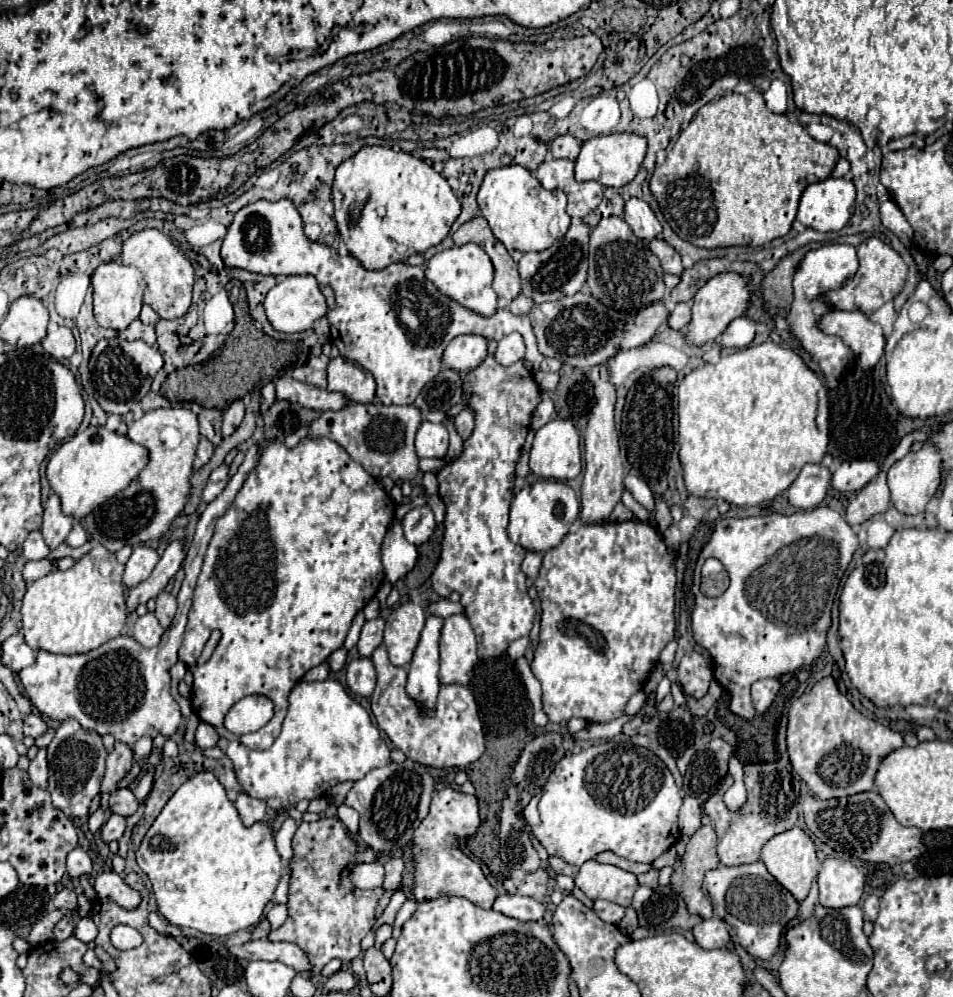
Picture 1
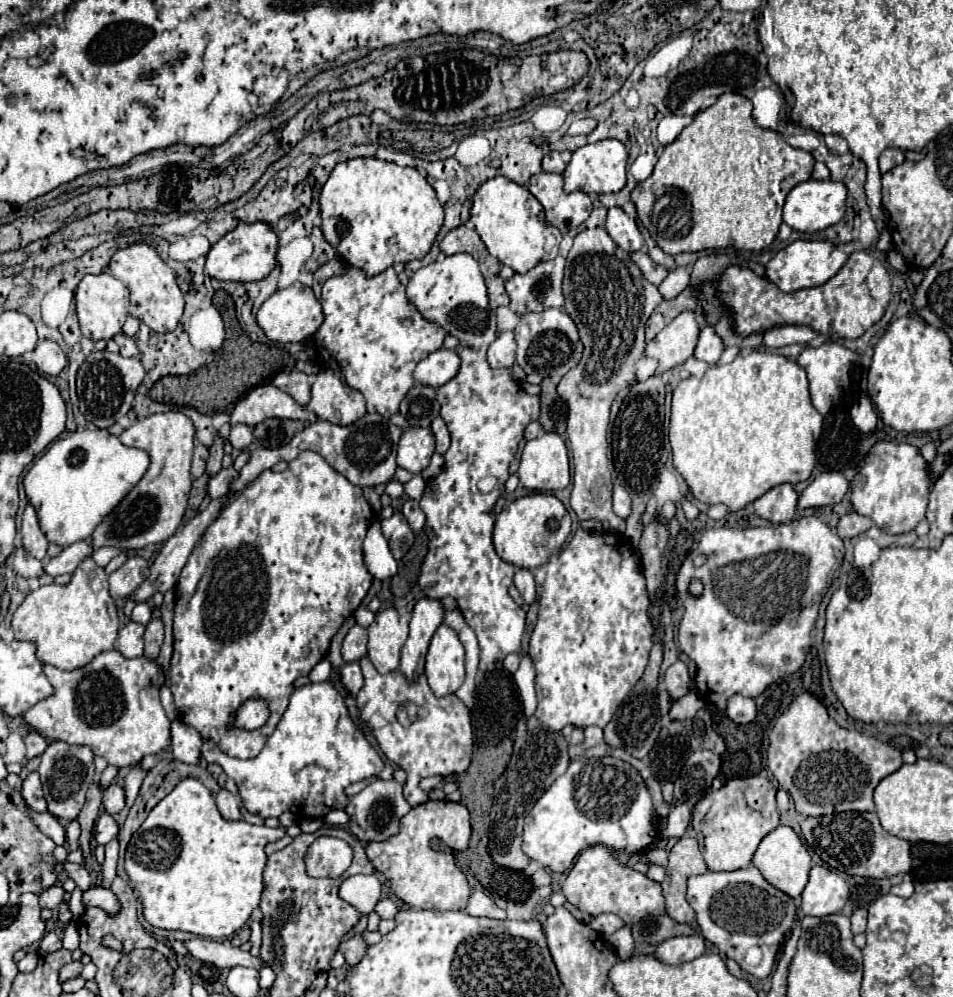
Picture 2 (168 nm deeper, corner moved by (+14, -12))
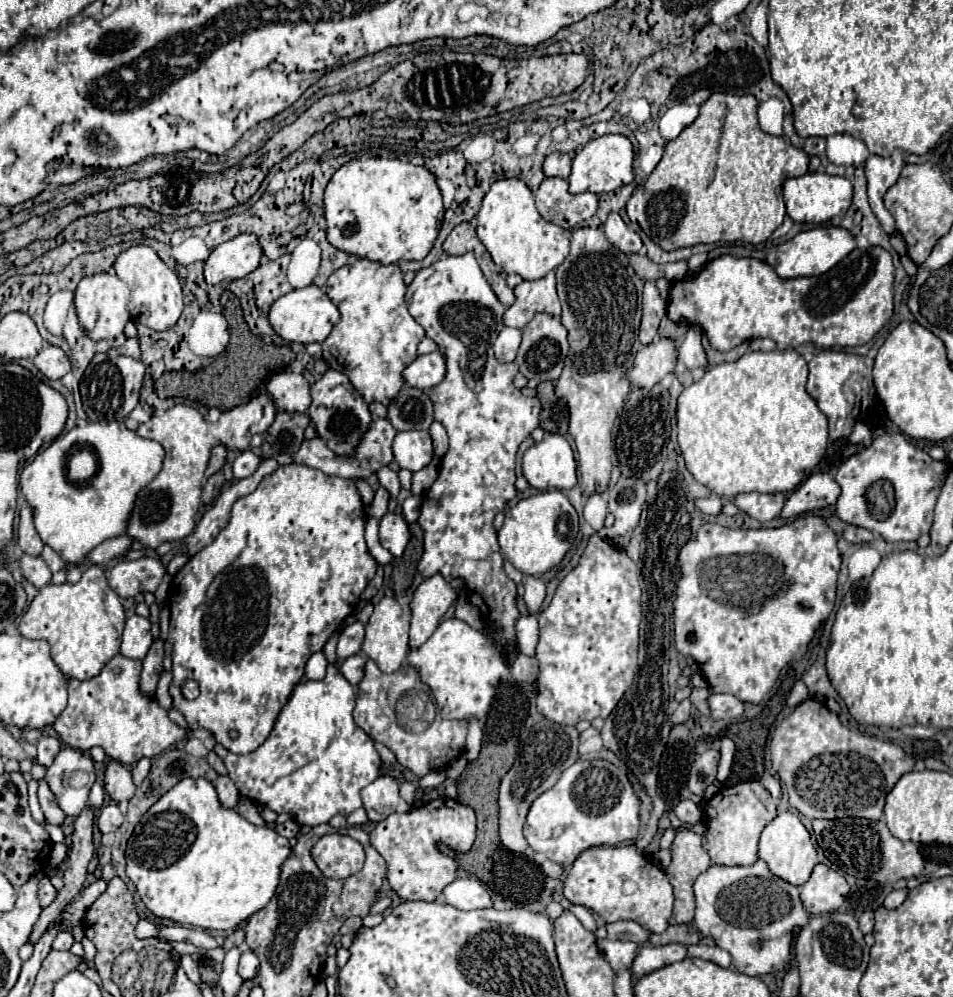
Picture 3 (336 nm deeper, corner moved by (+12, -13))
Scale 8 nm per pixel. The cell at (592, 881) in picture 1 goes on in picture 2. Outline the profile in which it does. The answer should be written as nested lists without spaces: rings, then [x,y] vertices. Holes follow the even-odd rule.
[[[593,845],[579,853],[573,869],[563,883],[563,895],[571,905],[593,917],[601,913],[615,913],[629,925],[641,921],[645,915],[665,913],[661,885],[657,881],[651,881],[647,875],[619,863],[615,853],[605,845]]]

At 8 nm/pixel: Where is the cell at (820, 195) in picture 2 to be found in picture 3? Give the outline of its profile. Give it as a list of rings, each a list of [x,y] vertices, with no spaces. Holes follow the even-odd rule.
[[[809,172],[799,178],[789,178],[783,184],[783,198],[787,206],[787,216],[799,224],[823,224],[835,216],[845,216],[851,206],[853,186],[847,178],[831,176],[827,172]]]

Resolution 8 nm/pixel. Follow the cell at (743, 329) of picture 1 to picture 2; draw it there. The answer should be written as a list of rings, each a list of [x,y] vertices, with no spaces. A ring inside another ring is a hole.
[[[703,325],[699,331],[697,347],[693,351],[693,357],[699,361],[705,361],[707,365],[715,365],[723,353],[723,341],[721,337],[713,331],[711,325]]]

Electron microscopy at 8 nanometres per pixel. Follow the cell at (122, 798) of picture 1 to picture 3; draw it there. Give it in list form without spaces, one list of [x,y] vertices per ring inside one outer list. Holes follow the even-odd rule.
[[[107,762],[105,772],[105,792],[113,802],[129,802],[135,796],[135,784],[131,772],[119,762]]]

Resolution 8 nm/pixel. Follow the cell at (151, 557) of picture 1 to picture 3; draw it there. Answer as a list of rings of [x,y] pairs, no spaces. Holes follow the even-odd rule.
[[[143,556],[139,560],[119,560],[109,576],[109,586],[121,596],[131,598],[139,592],[155,592],[165,574],[165,566],[159,558]]]

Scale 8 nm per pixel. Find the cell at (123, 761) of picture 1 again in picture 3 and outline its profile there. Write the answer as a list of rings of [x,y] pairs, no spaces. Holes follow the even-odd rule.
[[[87,806],[75,822],[75,832],[73,832],[73,844],[71,844],[71,852],[69,852],[69,860],[67,860],[67,868],[63,874],[65,886],[63,890],[59,890],[57,898],[41,912],[29,942],[35,944],[43,932],[47,930],[47,926],[57,920],[57,916],[63,912],[63,908],[83,890],[85,880],[87,880],[87,870],[89,870],[89,862],[93,860],[95,854],[95,846],[93,846],[93,822],[95,822],[95,810],[91,806]]]

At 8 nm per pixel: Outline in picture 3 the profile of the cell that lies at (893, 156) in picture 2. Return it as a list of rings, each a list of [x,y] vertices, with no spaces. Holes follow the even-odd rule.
[[[895,150],[889,158],[881,156],[869,156],[867,166],[865,166],[865,176],[867,176],[867,192],[869,192],[869,204],[875,212],[875,216],[881,222],[881,228],[887,234],[895,232],[895,220],[891,212],[883,206],[883,194],[899,180],[901,168],[903,168],[903,152]]]

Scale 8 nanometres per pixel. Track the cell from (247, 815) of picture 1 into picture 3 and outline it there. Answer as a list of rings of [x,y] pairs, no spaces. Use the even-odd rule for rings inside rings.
[[[219,776],[215,782],[215,790],[219,794],[219,802],[225,806],[225,808],[237,808],[237,802],[239,802],[239,790],[237,786],[231,782],[229,776]]]

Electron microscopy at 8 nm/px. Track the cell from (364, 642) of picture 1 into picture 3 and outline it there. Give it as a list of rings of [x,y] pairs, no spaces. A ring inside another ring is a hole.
[[[353,622],[349,624],[341,636],[339,636],[339,642],[337,642],[337,658],[339,660],[345,660],[349,656],[355,656],[361,652],[361,644],[363,644],[363,638],[365,638],[365,626],[361,622]]]

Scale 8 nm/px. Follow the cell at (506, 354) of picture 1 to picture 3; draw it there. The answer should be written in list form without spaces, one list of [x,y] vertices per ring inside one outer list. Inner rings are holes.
[[[503,328],[495,340],[495,358],[499,362],[513,362],[521,344],[521,330]]]

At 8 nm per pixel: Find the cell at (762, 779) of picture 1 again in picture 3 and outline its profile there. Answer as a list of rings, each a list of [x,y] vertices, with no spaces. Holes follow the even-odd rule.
[[[741,782],[721,788],[705,804],[705,848],[713,864],[751,866],[757,862],[757,842],[763,828],[777,816],[771,794],[759,782]]]

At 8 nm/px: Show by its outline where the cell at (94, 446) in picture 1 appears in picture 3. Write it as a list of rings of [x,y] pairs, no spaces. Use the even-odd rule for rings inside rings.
[[[89,422],[85,426],[75,426],[73,430],[55,438],[43,452],[39,452],[33,460],[27,462],[27,466],[23,468],[23,472],[19,476],[21,492],[25,494],[31,510],[33,510],[35,528],[37,528],[41,540],[47,546],[51,546],[63,558],[65,564],[71,564],[71,566],[83,564],[85,562],[83,558],[89,550],[93,550],[103,540],[121,536],[125,532],[133,502],[135,502],[139,490],[143,486],[147,486],[159,474],[163,456],[165,456],[165,452],[159,442],[139,438],[137,432],[127,430],[125,424],[121,424],[121,422]],[[73,446],[91,446],[91,450],[95,450],[95,454],[97,454],[99,468],[85,482],[71,482],[67,478],[65,464],[67,464],[67,454]]]

